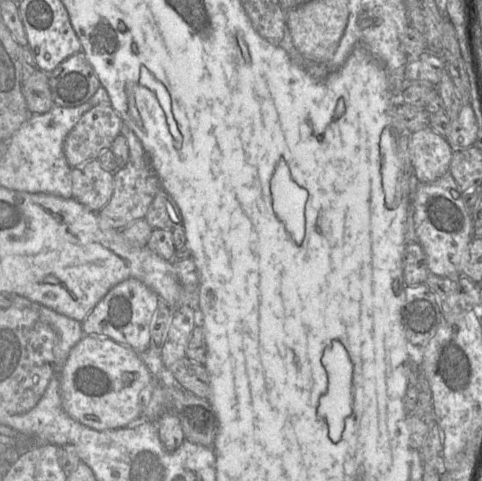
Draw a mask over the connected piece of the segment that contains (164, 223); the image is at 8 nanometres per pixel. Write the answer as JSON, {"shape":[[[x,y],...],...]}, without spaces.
{"shape":[[[160,190],[144,217],[153,229],[173,230],[182,226],[182,215],[174,199]]]}

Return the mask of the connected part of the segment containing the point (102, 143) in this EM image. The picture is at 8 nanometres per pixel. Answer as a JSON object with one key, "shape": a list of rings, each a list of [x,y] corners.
{"shape":[[[95,106],[86,112],[71,129],[64,141],[64,154],[72,167],[72,197],[93,212],[101,210],[111,199],[114,191],[112,172],[106,171],[97,159],[110,147],[120,134],[122,120],[111,106]]]}

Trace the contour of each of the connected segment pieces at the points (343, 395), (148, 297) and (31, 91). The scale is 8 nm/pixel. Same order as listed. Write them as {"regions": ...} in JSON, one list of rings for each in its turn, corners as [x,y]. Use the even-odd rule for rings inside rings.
{"regions":[[[[333,341],[325,349],[322,364],[327,372],[328,388],[319,400],[317,414],[326,422],[331,441],[338,442],[342,437],[346,418],[353,411],[353,364],[339,341]]],[[[128,278],[112,287],[97,303],[82,321],[83,332],[85,335],[107,336],[141,355],[151,345],[150,324],[160,300],[158,294],[143,282],[136,278]]],[[[38,70],[22,86],[30,115],[44,114],[54,106],[48,74]]]]}

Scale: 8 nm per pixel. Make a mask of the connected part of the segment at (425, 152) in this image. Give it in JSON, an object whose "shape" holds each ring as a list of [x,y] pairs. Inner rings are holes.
{"shape":[[[429,125],[409,135],[408,149],[419,183],[433,182],[449,172],[453,150]]]}

